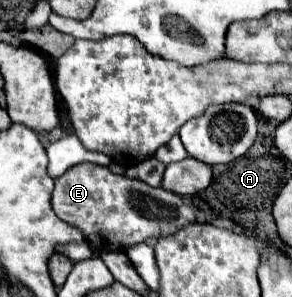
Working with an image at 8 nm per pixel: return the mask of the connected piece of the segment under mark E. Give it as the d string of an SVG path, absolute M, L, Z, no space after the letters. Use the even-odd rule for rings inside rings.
M92 163L72 167L56 181L52 207L62 221L78 227L96 251L120 251L152 237L172 235L194 223L194 207L186 205L176 193L114 175L108 167Z

